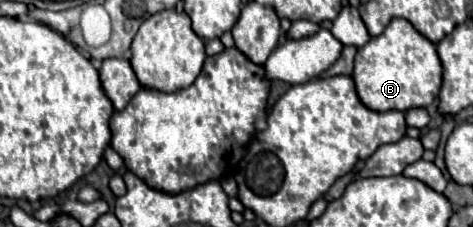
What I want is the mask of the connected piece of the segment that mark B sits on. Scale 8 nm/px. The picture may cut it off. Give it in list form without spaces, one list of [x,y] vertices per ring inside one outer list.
[[[393,18],[383,34],[373,36],[357,50],[353,80],[367,108],[375,112],[405,112],[409,108],[425,108],[435,100],[443,82],[443,66],[431,40],[427,40],[409,20]]]

